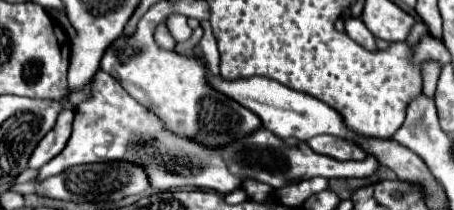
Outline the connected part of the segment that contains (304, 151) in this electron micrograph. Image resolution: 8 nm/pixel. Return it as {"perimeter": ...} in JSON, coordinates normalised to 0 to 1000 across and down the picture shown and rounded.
{"perimeter":[[[214,352],[205,371],[205,467],[196,486],[183,486],[167,519],[161,571],[161,638],[139,705],[139,724],[117,752],[117,771],[104,771],[81,867],[134,829],[139,810],[170,790],[170,781],[196,781],[196,771],[231,771],[231,762],[258,762],[275,752],[284,771],[302,771],[324,800],[324,829],[333,848],[333,886],[346,905],[377,905],[377,895],[456,895],[478,905],[487,924],[500,924],[531,886],[531,848],[562,848],[579,876],[593,876],[597,895],[632,886],[637,867],[659,867],[663,848],[800,848],[826,829],[835,800],[835,762],[822,733],[808,733],[804,762],[738,762],[711,733],[689,724],[672,676],[659,695],[632,695],[619,657],[593,638],[593,619],[575,610],[566,638],[553,638],[548,657],[522,667],[496,705],[460,714],[430,676],[416,676],[407,657],[381,657],[381,638],[363,638],[355,619],[355,581],[328,543],[311,495],[302,495],[244,352]]]}

